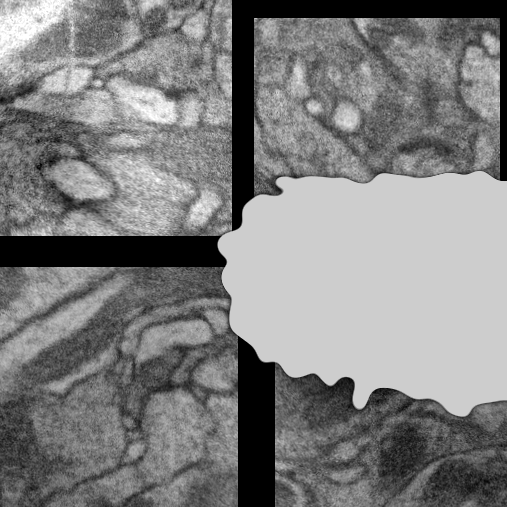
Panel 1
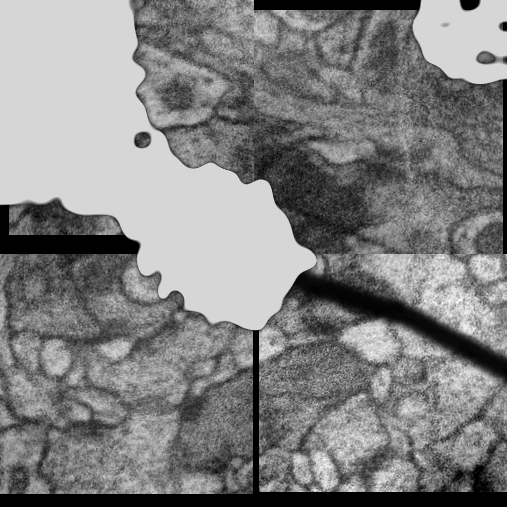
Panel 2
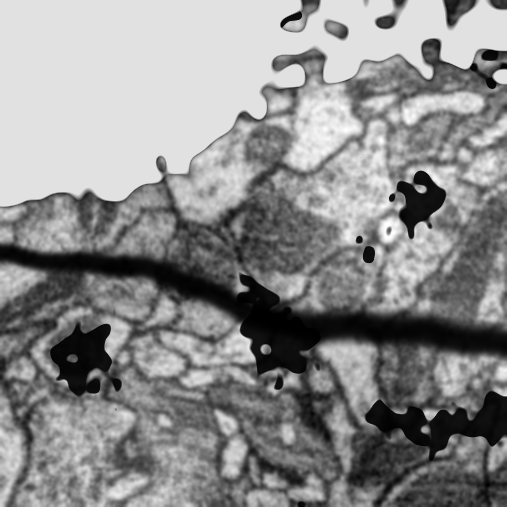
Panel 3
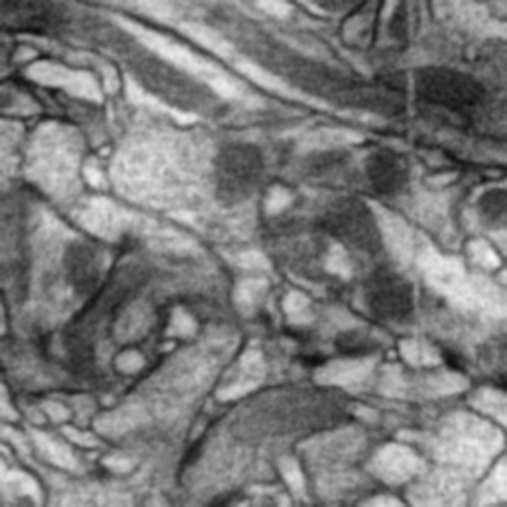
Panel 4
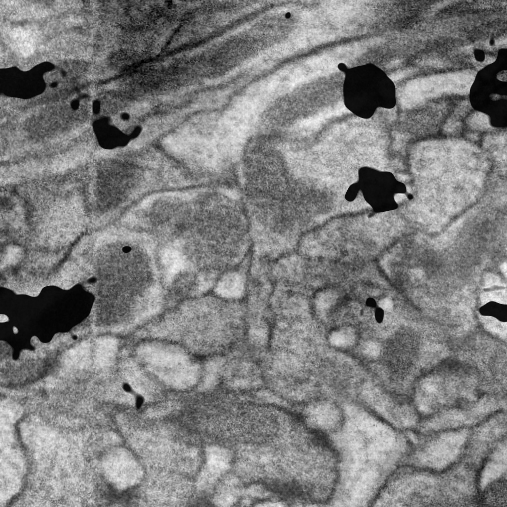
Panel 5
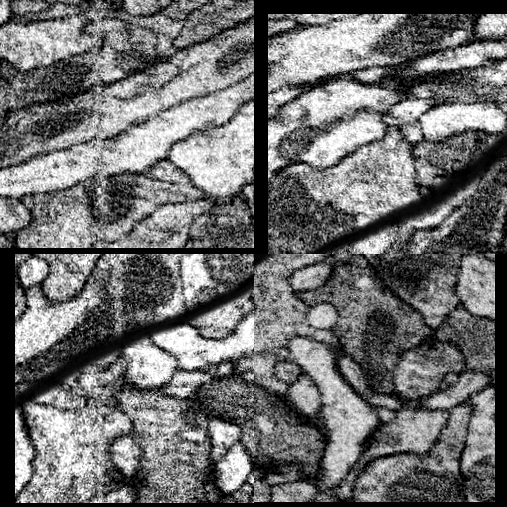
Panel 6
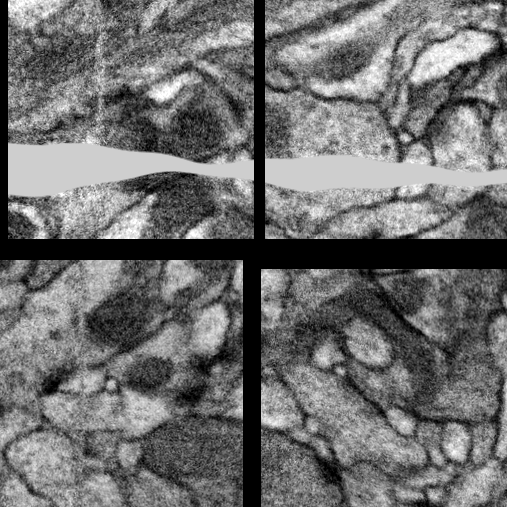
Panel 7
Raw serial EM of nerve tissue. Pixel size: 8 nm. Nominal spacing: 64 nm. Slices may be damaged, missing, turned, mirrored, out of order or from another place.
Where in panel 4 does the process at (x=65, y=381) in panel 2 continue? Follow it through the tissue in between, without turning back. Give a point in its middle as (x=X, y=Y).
(x=82, y=404)

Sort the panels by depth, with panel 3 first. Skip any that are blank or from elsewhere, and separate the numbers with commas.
3, 6, 5, 1, 4, 7, 2

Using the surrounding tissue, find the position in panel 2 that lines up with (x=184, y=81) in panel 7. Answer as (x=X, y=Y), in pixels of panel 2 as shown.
(x=317, y=149)

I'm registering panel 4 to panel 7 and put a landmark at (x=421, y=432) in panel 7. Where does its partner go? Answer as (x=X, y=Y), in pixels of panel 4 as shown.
(x=93, y=402)

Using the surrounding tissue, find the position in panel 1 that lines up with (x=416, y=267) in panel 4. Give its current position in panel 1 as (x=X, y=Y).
(x=70, y=3)

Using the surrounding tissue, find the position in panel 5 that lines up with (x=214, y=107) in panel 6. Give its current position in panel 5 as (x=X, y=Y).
(x=208, y=102)

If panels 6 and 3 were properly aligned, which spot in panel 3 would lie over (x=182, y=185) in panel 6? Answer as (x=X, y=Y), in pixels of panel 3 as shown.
(x=161, y=188)

